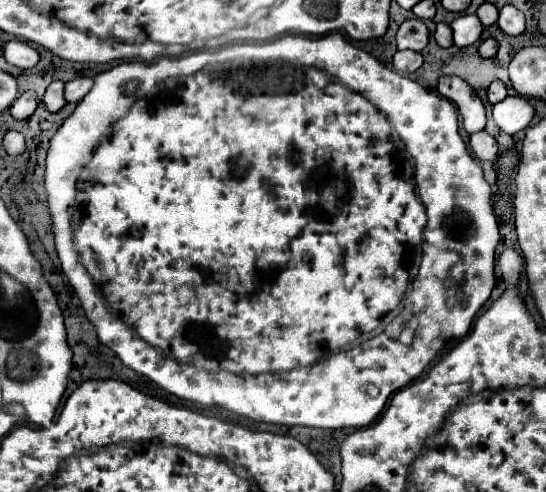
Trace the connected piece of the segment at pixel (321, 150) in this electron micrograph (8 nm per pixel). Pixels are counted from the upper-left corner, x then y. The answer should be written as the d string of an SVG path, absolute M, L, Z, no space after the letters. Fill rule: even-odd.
M329 33L329 35L317 37L317 39L305 37L305 35L283 35L279 39L281 39L281 45L277 45L277 39L269 41L267 45L265 43L239 43L239 45L229 45L229 47L215 49L215 51L195 51L195 53L187 53L187 55L171 57L171 59L161 57L153 63L119 63L117 67L99 73L95 77L93 89L77 103L75 111L63 121L63 125L57 129L57 133L53 135L53 139L49 143L47 169L45 169L45 189L47 189L51 219L53 219L55 246L62 271L67 275L69 283L73 285L75 293L79 295L81 305L85 309L85 315L95 325L99 341L109 341L109 313L115 311L143 341L147 341L149 345L165 351L167 355L171 355L175 359L181 359L181 361L187 359L185 357L187 351L183 349L181 343L185 341L183 335L185 335L185 327L189 323L209 323L215 327L215 335L219 335L221 339L231 343L231 349L237 351L235 355L205 357L205 367L201 367L201 369L197 369L195 365L185 365L181 361L173 361L171 357L165 357L159 371L163 369L163 375L169 375L167 383L169 383L169 389L175 391L173 395L177 395L181 399L197 401L201 405L217 405L217 407L223 407L223 409L233 411L237 415L243 415L243 417L249 417L255 421L265 421L265 423L289 427L296 425L321 427L321 429L365 427L383 411L391 393L395 393L397 389L415 381L427 369L427 365L439 353L443 353L443 349L447 347L449 341L457 341L457 339L465 337L465 333L469 333L475 313L489 299L489 295L495 287L493 261L495 261L495 247L499 243L497 219L495 219L495 213L491 207L491 187L483 179L481 165L471 157L463 139L459 137L457 127L455 127L455 121L457 121L455 107L445 97L431 93L431 91L423 89L419 83L387 69L373 55L353 47L341 33ZM225 61L287 61L287 63L303 65L303 67L291 67L289 65L287 69L281 69L281 71L275 69L273 71L273 79L277 77L277 81L279 81L277 83L279 85L277 95L271 95L271 97L259 95L253 99L243 99L243 97L235 95L235 91L229 85L225 85L223 81L219 81L211 73L207 73L207 71L197 73L197 69L205 69L205 65L215 65L215 63L225 63ZM167 77L183 77L183 79L167 81L159 93L155 93L153 97L141 99L145 93L149 93L157 83L165 81ZM109 125L113 125L113 133L109 139L101 141L101 137L105 137L105 133L109 133ZM421 237L423 237L423 261L419 267L419 275L412 281L412 290L407 295L407 301L403 301L405 303L404 308L412 308L414 315L422 312L422 315L417 317L419 319L419 337L409 347L397 349L397 359L391 359L389 349L371 350L371 341L361 343L349 351L341 351L351 341L355 341L361 333L373 331L379 325L379 321L383 319L383 315L393 311L401 303L401 299L407 291L407 285L409 285L407 269L421 255L421 251L419 251ZM317 351L329 351L331 357L317 361Z

